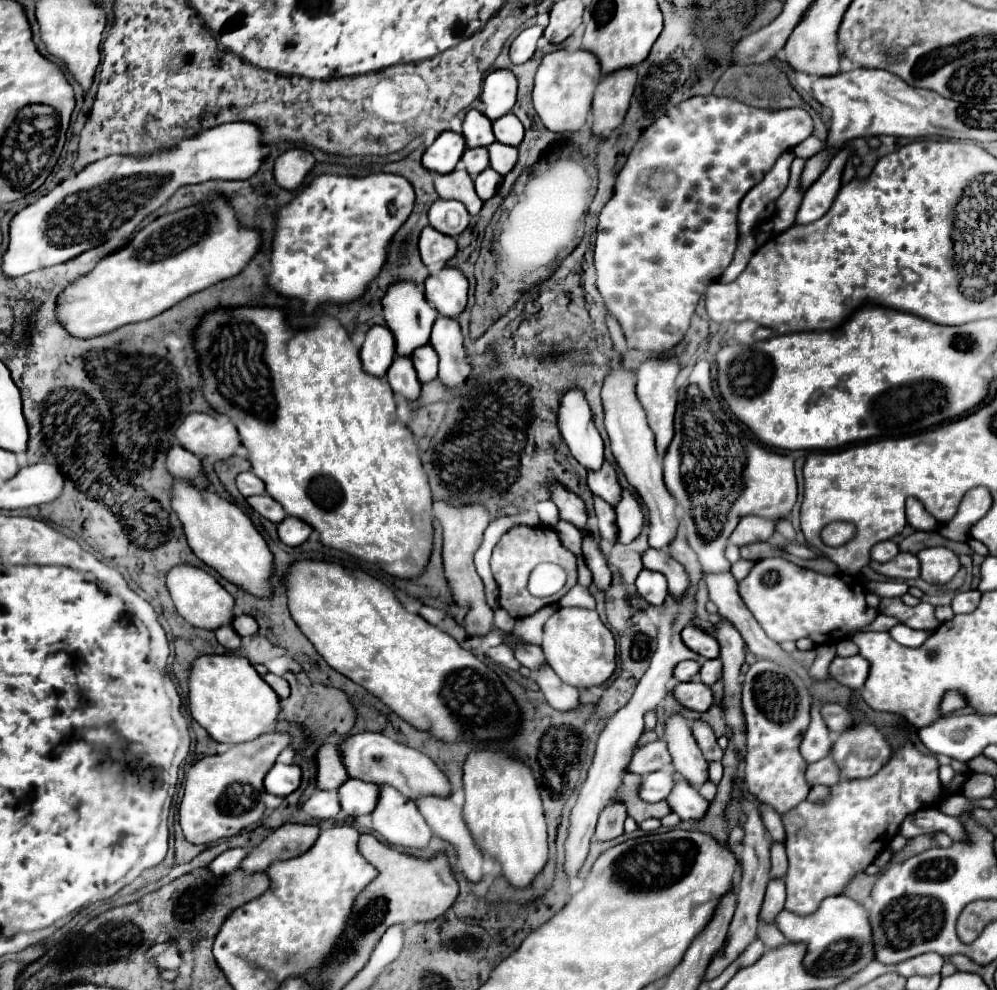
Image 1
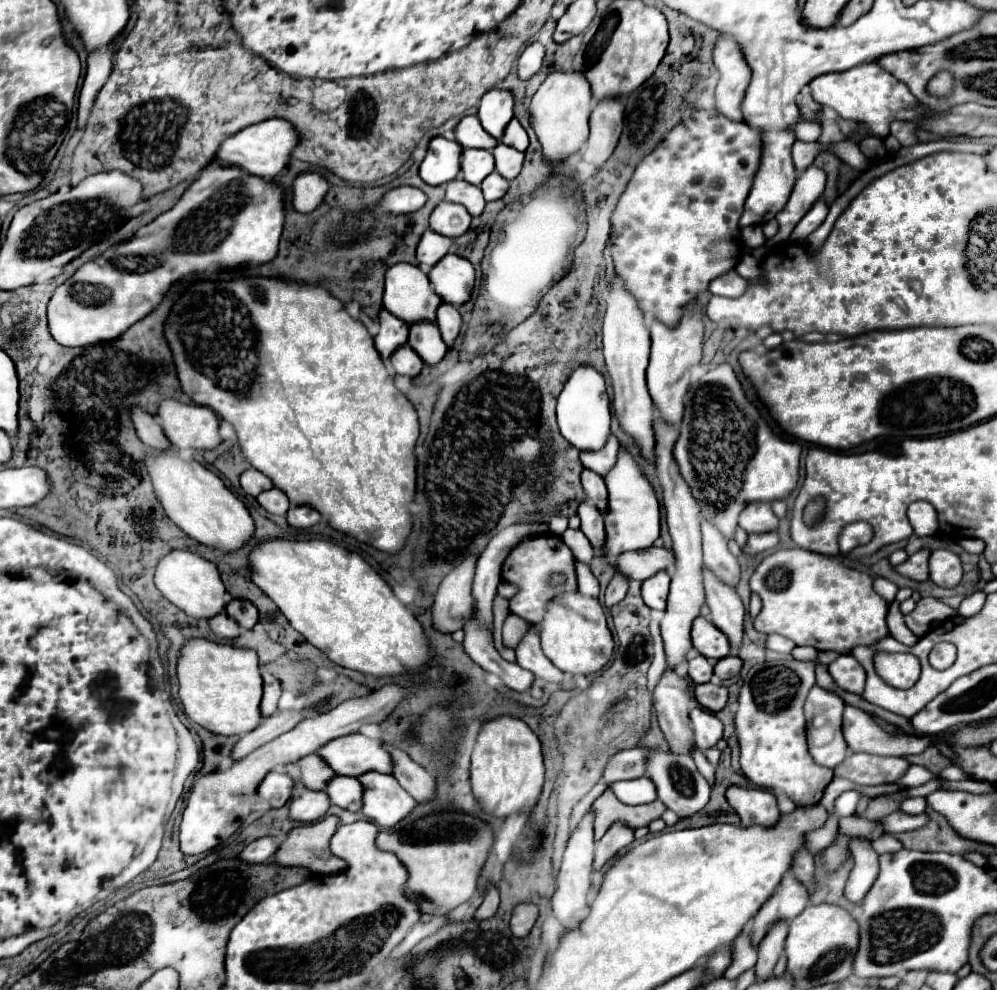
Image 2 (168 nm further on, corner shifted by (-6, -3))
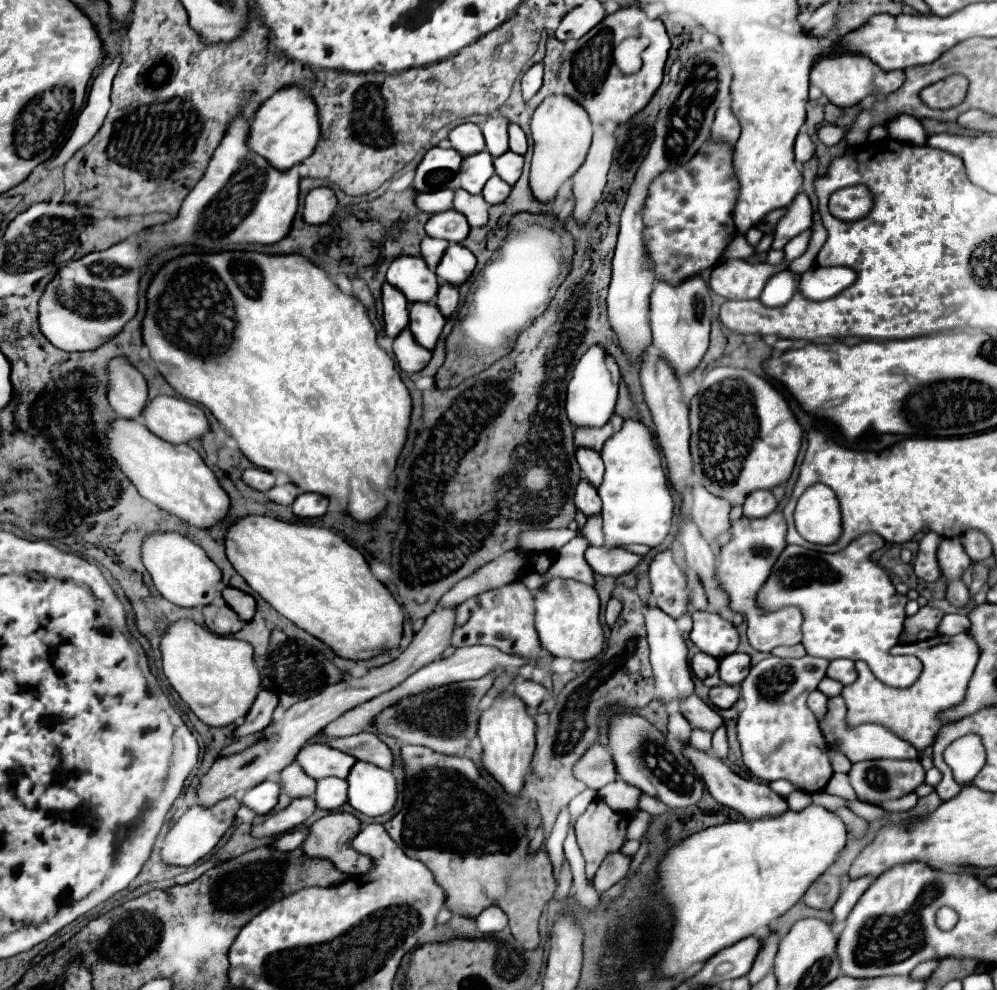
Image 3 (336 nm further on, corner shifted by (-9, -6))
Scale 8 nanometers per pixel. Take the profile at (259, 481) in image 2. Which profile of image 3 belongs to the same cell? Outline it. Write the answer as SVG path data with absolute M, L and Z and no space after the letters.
M252 467L252 469L246 469L246 471L242 473L242 481L244 481L248 487L266 493L268 489L272 489L276 477L274 477L270 471L266 471L266 469Z

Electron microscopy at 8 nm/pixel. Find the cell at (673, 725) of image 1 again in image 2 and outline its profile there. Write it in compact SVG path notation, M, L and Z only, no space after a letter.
M665 668L653 690L653 706L657 722L671 746L671 752L691 752L695 748L693 730L689 726L691 686L689 680L673 668Z

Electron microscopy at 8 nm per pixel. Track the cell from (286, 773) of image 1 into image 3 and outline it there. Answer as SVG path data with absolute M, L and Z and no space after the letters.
M262 781L260 785L248 789L242 795L242 805L248 805L250 809L254 809L260 815L268 815L276 803L278 803L278 795L280 795L280 785L274 781Z

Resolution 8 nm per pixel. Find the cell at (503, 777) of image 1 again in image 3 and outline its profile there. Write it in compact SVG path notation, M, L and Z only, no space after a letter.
M518 697L496 699L480 717L478 735L482 741L482 767L502 785L508 795L518 795L524 787L526 773L534 755L534 719L526 713L526 705Z

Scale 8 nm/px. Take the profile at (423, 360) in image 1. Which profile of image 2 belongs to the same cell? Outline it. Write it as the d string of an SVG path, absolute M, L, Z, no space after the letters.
M415 322L409 330L407 344L421 356L421 360L429 366L443 360L447 346L441 338L441 332L435 322Z

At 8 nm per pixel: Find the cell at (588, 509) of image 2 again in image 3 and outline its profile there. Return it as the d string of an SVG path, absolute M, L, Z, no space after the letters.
M580 481L578 489L576 489L576 495L574 495L574 503L576 503L576 509L582 511L586 517L594 517L600 513L600 497L598 497L598 491L592 489L592 485L588 485L588 481Z

